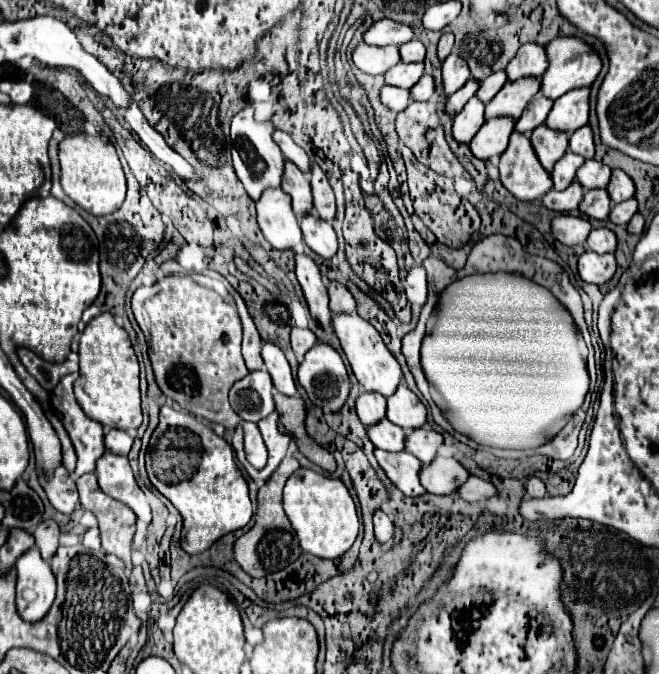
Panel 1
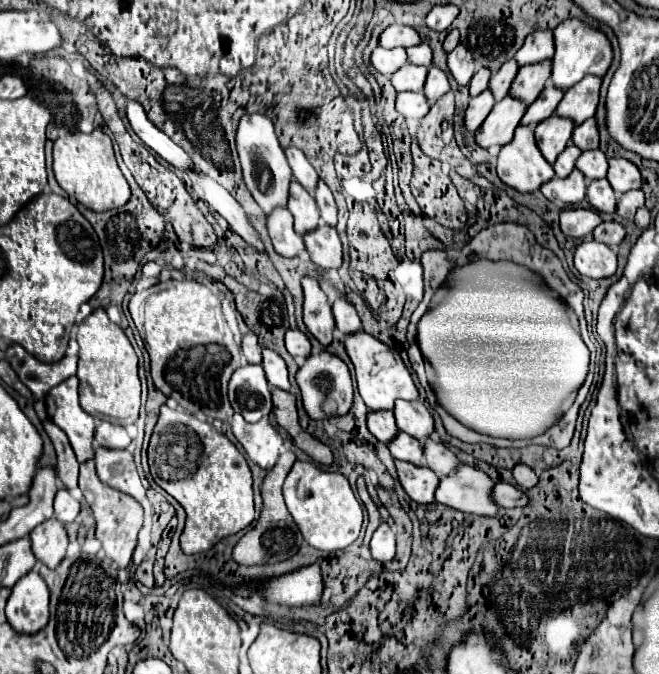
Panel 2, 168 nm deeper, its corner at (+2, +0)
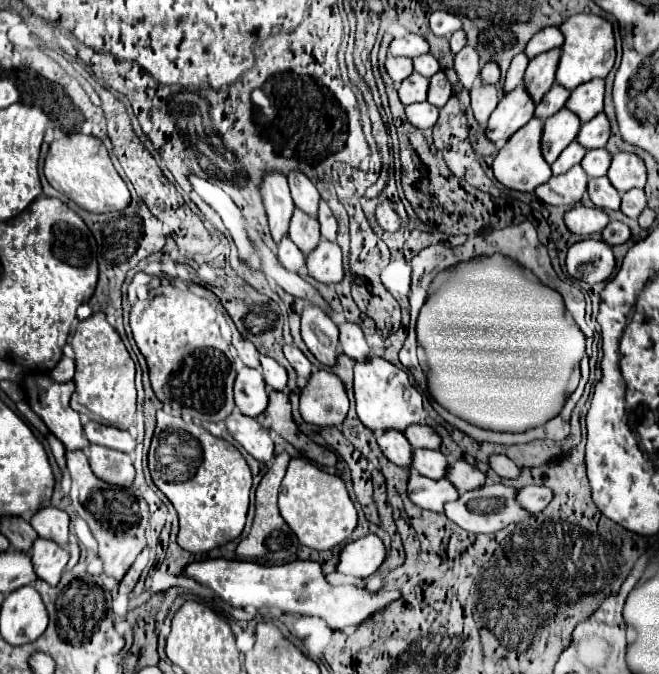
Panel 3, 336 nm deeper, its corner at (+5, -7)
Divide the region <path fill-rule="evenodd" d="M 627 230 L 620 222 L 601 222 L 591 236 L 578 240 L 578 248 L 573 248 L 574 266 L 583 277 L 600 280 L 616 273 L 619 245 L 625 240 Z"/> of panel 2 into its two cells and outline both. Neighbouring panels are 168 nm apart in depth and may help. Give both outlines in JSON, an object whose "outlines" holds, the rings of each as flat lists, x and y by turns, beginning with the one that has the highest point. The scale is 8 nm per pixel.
{"outlines":[[[610,220,610,222,601,222,591,234,595,240,606,244,615,250,618,250,619,245,623,243,625,235,627,235,625,226,620,224,620,222,613,222,612,220]],[[589,236,576,242,578,248,573,248,574,266,583,277,600,280,609,278,616,273,619,257,617,250]]]}

